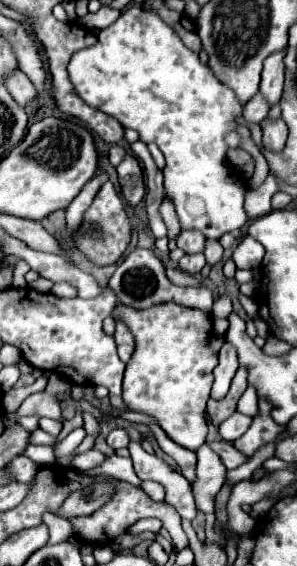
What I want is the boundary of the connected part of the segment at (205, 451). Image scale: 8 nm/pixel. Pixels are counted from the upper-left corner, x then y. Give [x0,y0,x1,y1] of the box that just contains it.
[190,444,226,542]

